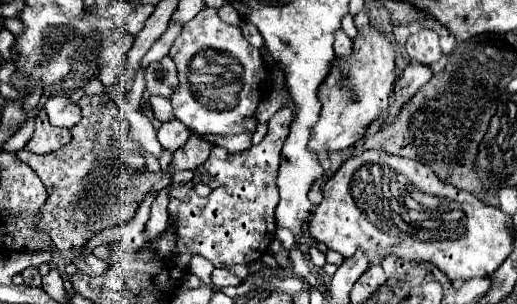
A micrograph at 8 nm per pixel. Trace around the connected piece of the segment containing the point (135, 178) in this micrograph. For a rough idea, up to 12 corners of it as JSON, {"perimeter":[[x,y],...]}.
{"perimeter":[[84,95],[72,141],[16,153],[48,199],[36,215],[56,249],[134,219],[170,173],[112,153],[128,121]]}

